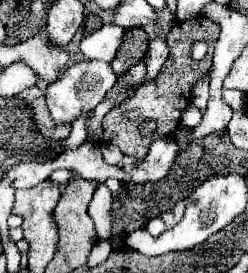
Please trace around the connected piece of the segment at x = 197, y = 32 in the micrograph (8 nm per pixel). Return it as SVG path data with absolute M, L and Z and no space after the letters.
M195 17L189 21L179 21L169 33L167 33L167 45L169 45L169 57L161 69L161 73L155 77L155 81L147 81L137 87L133 95L129 95L123 103L119 103L115 109L111 109L103 119L103 133L95 139L95 143L107 143L121 149L123 155L143 159L147 155L147 149L151 141L171 135L181 119L183 109L191 101L191 89L195 87L197 79L203 77L211 67L211 55L207 55L201 61L195 61L189 51L197 41L205 41L209 47L215 47L219 39L219 25L215 25L207 17Z

